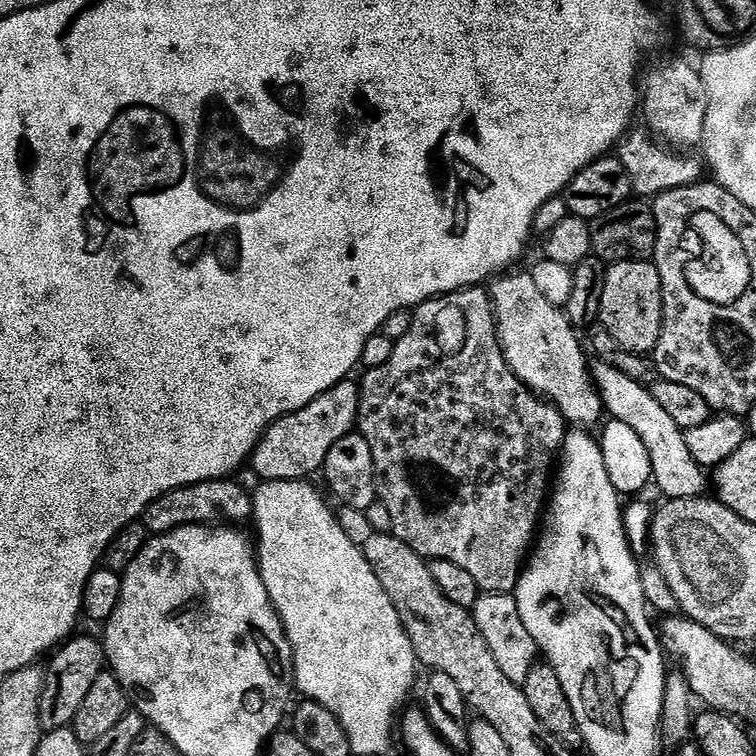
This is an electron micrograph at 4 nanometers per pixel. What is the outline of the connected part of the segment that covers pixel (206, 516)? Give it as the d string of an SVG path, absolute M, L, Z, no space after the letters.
M225 478L223 480L207 480L206 482L198 482L197 484L191 484L190 486L186 486L185 488L179 488L178 490L174 490L173 492L165 492L164 495L158 497L157 500L154 501L150 507L144 510L144 514L142 517L142 523L148 527L149 533L152 534L163 534L165 532L173 532L175 528L187 528L189 524L202 524L205 526L240 526L243 520L246 522L252 520L252 498L253 493L251 491L247 492L246 489L243 488L242 485L239 484L239 479L236 478Z

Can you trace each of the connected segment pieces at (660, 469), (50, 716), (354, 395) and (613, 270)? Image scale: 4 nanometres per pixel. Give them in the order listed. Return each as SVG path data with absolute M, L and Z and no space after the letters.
M597 363L594 368L594 387L600 393L600 401L604 404L605 413L618 422L626 422L642 442L646 442L646 450L650 450L652 478L655 487L660 487L669 500L690 500L694 496L704 496L705 469L690 454L686 447L684 429L654 402L651 391L645 385L634 382L634 378L626 378L609 364Z
M73 635L59 645L51 653L52 661L44 668L44 685L42 698L38 702L38 718L45 733L71 725L78 714L78 709L82 707L82 701L86 699L90 686L94 686L98 674L106 671L103 643L97 637L95 640L92 636L80 635Z
M355 379L341 380L326 394L314 398L302 410L291 412L289 416L276 420L264 431L250 457L250 468L261 477L261 481L269 480L303 480L307 481L321 471L326 462L326 454L330 454L330 446L338 442L338 438L346 438L357 427L356 415L360 405L360 385Z
M651 259L631 260L607 265L602 286L602 306L599 327L604 328L622 346L631 352L652 354L660 341L660 331L664 321L662 302L662 282Z

